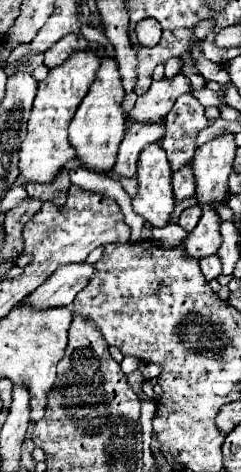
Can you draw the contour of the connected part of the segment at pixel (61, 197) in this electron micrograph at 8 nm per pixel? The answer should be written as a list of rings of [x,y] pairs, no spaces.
[[[61,171],[61,175],[53,183],[47,183],[47,185],[29,183],[25,189],[27,189],[27,195],[33,197],[33,199],[51,201],[57,207],[63,207],[65,205],[65,199],[67,199],[67,193],[69,193],[69,185],[71,185],[69,173],[67,171]]]

